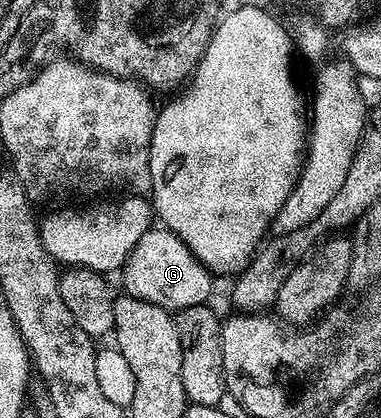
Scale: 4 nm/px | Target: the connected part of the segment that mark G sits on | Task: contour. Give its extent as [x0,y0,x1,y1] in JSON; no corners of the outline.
[123,225,214,313]

